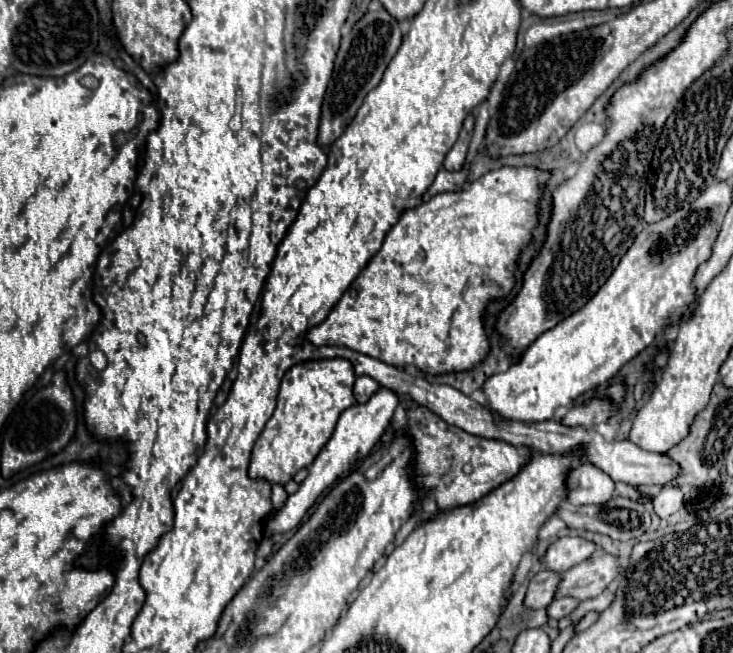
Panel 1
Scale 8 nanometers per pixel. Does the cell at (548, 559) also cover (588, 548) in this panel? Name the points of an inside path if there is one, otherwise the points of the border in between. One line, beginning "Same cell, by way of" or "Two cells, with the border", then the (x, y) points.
Same cell, by way of (553, 564)

